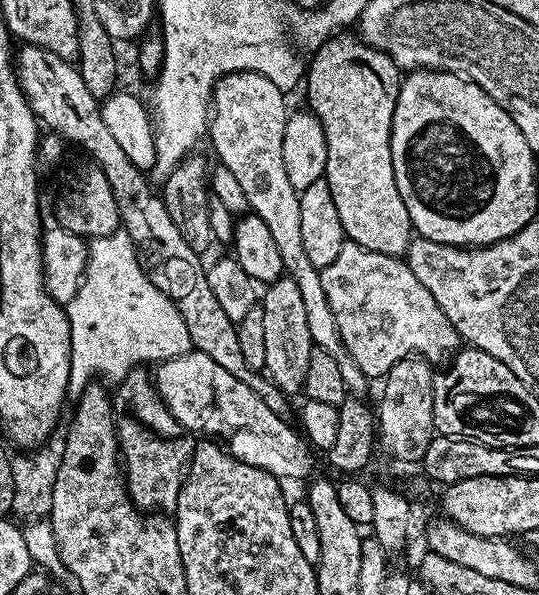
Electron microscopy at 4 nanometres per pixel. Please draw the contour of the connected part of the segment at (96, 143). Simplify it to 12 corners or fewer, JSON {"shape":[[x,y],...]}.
{"shape":[[17,50],[36,119],[103,167],[147,279],[192,347],[276,416],[292,399],[245,364],[237,324],[105,120],[78,65]]}

